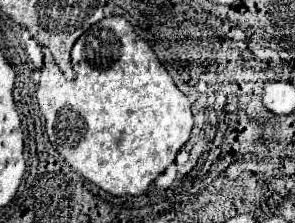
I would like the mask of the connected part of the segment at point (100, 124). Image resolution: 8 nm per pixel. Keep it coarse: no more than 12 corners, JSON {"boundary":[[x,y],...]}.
{"boundary":[[122,16],[46,48],[50,144],[114,196],[140,196],[194,122]]}

